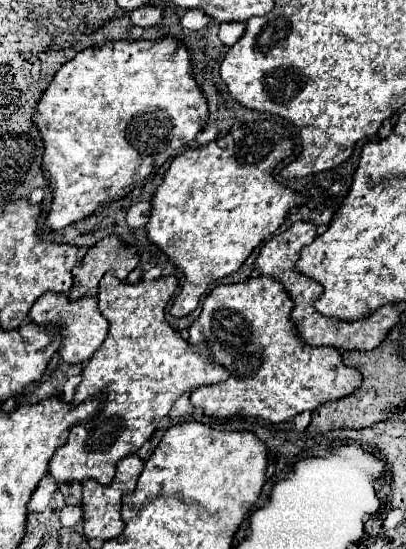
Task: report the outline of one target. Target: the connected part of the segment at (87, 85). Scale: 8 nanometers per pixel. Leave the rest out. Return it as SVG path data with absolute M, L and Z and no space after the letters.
M139 40L139 42L107 42L103 46L93 46L87 50L81 50L69 64L65 64L53 78L53 82L49 84L49 88L43 92L43 98L39 100L37 112L33 116L33 124L37 126L37 130L41 132L43 138L43 174L49 180L49 188L53 194L53 202L51 202L51 210L45 218L45 226L49 230L61 230L77 220L83 220L87 216L91 216L99 206L105 206L113 200L119 200L123 196L127 196L133 188L137 186L145 186L155 174L157 170L173 156L181 154L187 146L191 146L191 142L195 140L197 132L207 124L207 102L203 98L203 94L197 90L197 82L193 80L191 74L191 60L189 60L189 52L187 48L179 42L179 40Z

